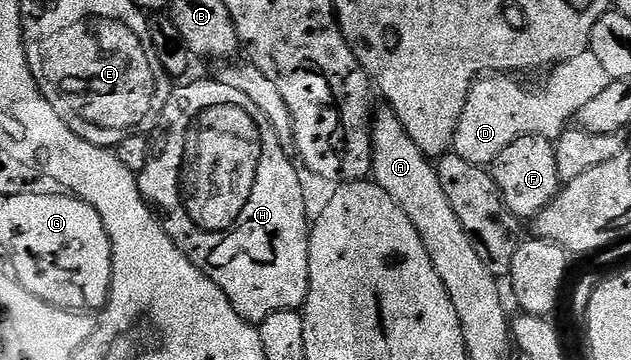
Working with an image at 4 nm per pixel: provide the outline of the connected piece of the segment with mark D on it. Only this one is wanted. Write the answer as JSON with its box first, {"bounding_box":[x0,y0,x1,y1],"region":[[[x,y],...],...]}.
{"bounding_box":[453,49,612,167],"region":[[[589,49],[564,60],[563,63],[555,63],[549,68],[547,75],[550,76],[547,77],[546,83],[538,83],[530,88],[526,88],[518,80],[521,78],[510,73],[490,73],[479,78],[470,88],[468,101],[460,113],[460,121],[456,125],[454,134],[453,154],[464,157],[464,161],[472,161],[477,167],[486,167],[494,164],[496,157],[500,157],[500,153],[504,153],[504,149],[508,149],[512,141],[525,135],[544,137],[551,141],[559,139],[562,132],[571,126],[572,120],[578,115],[580,109],[588,105],[588,101],[600,97],[600,93],[604,93],[604,89],[608,89],[612,81],[608,77],[608,72],[600,66],[600,60]]]}

